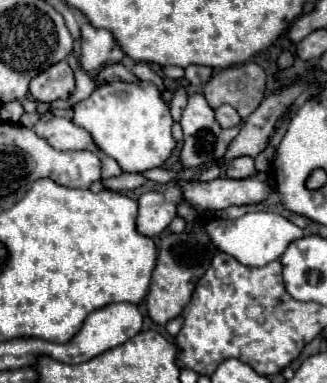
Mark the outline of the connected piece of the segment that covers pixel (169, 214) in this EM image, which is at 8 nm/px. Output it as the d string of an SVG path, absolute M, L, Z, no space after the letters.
M144 192L138 198L138 220L136 230L144 236L158 236L176 216L176 206L160 192Z

